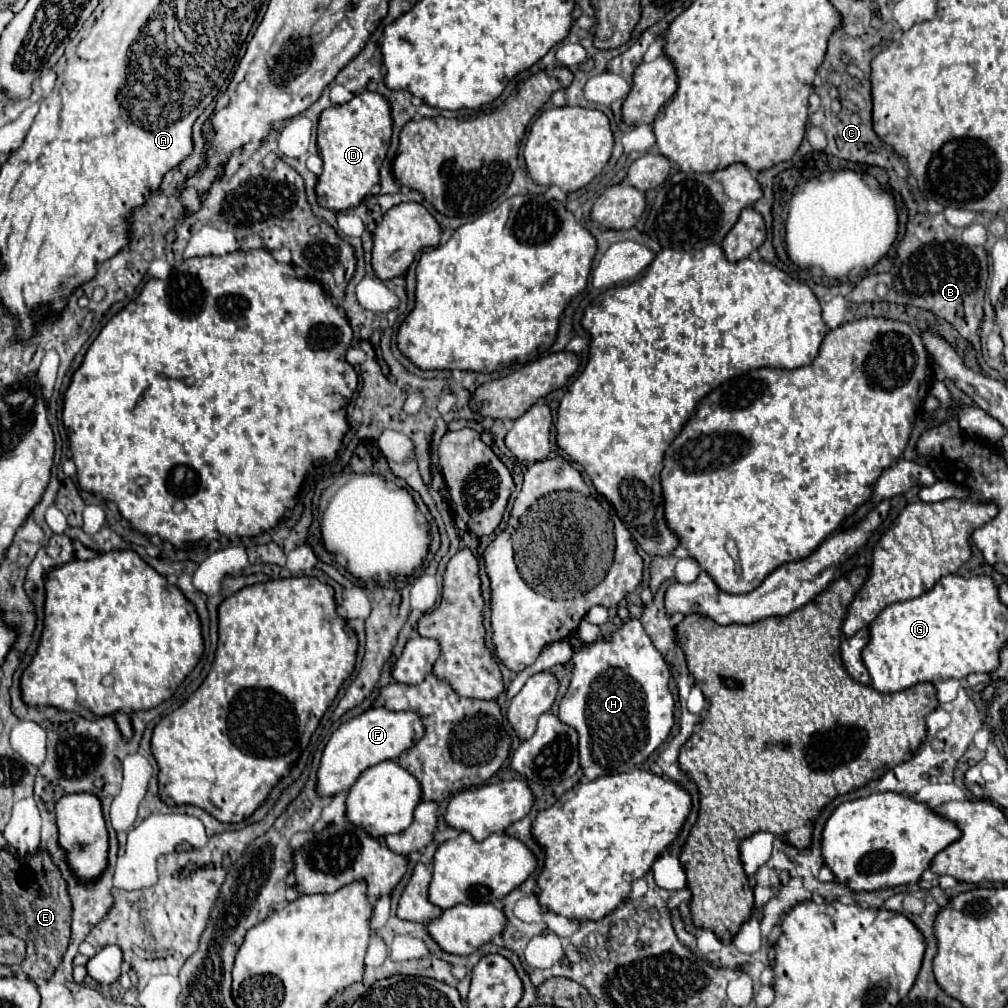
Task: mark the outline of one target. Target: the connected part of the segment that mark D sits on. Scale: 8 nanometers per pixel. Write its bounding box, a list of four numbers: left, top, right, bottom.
[318,92,392,212]

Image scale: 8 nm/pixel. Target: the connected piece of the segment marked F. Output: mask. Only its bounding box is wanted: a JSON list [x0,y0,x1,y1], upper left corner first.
[318,706,424,796]

